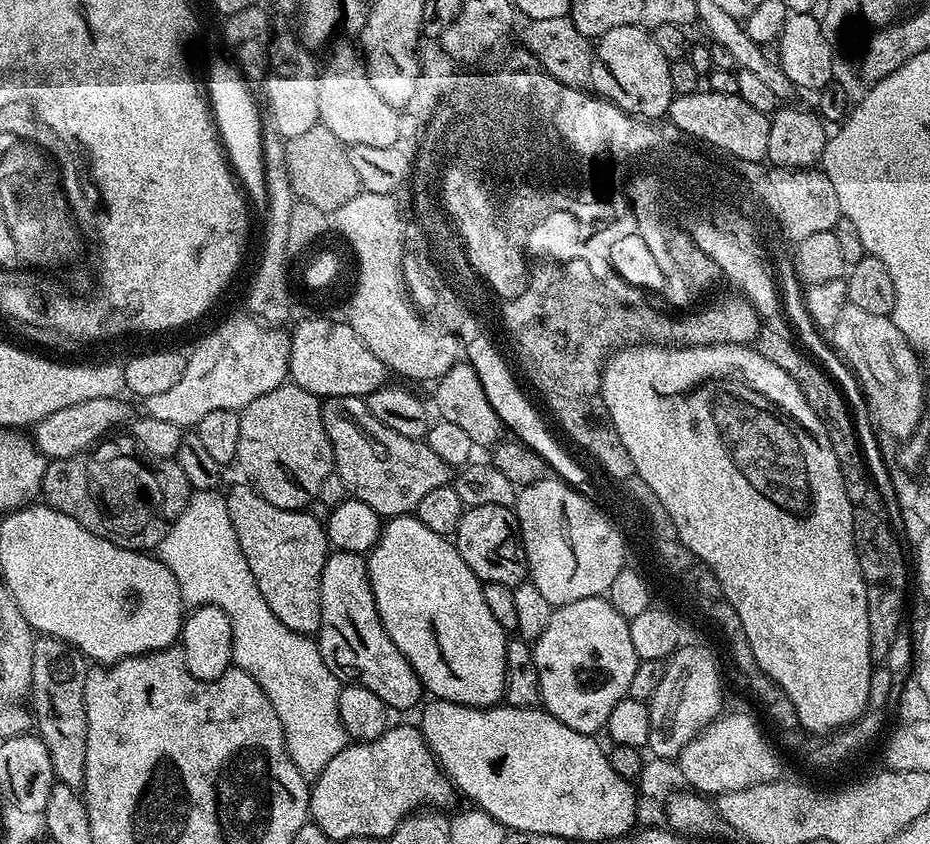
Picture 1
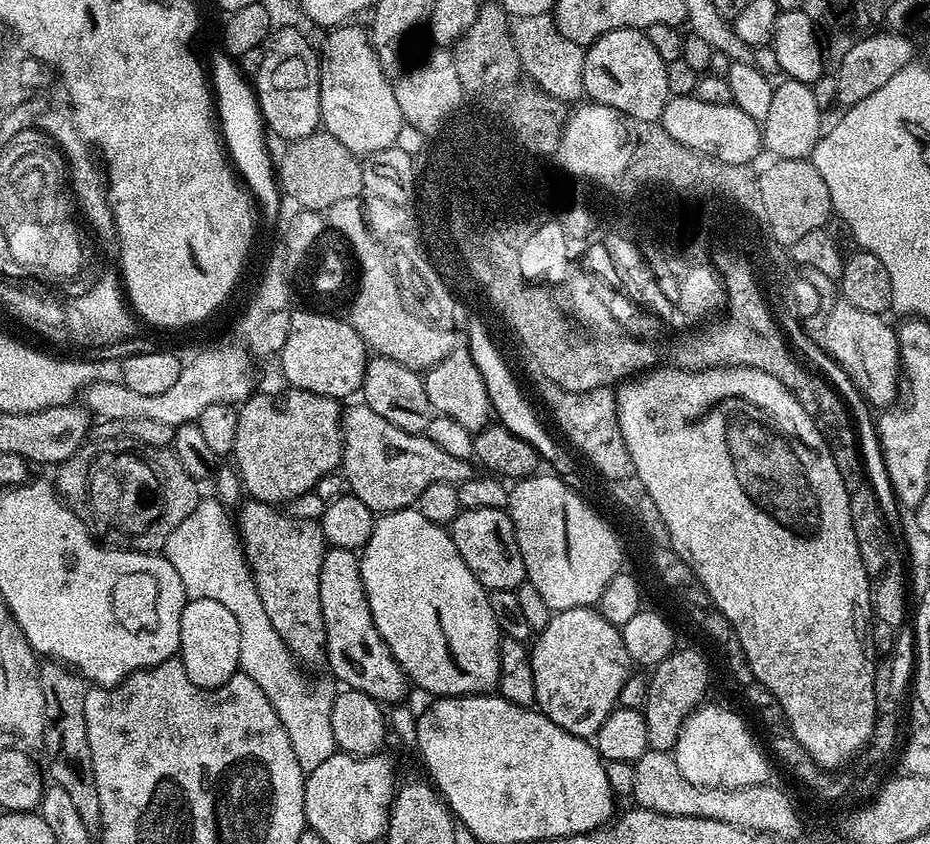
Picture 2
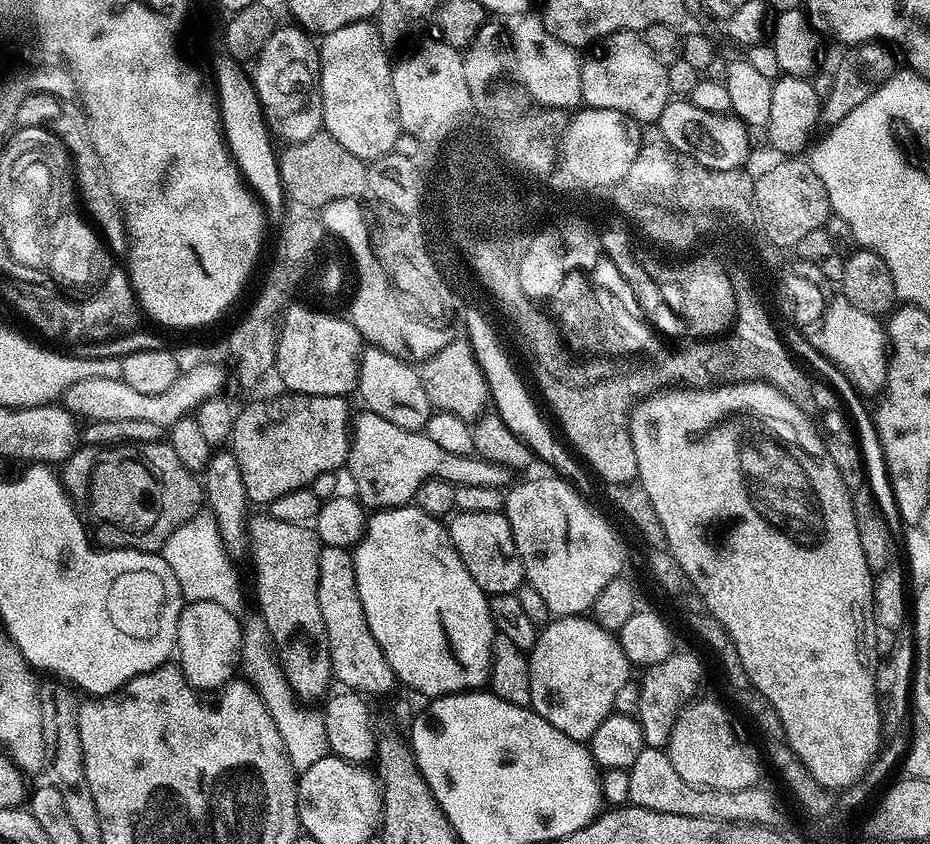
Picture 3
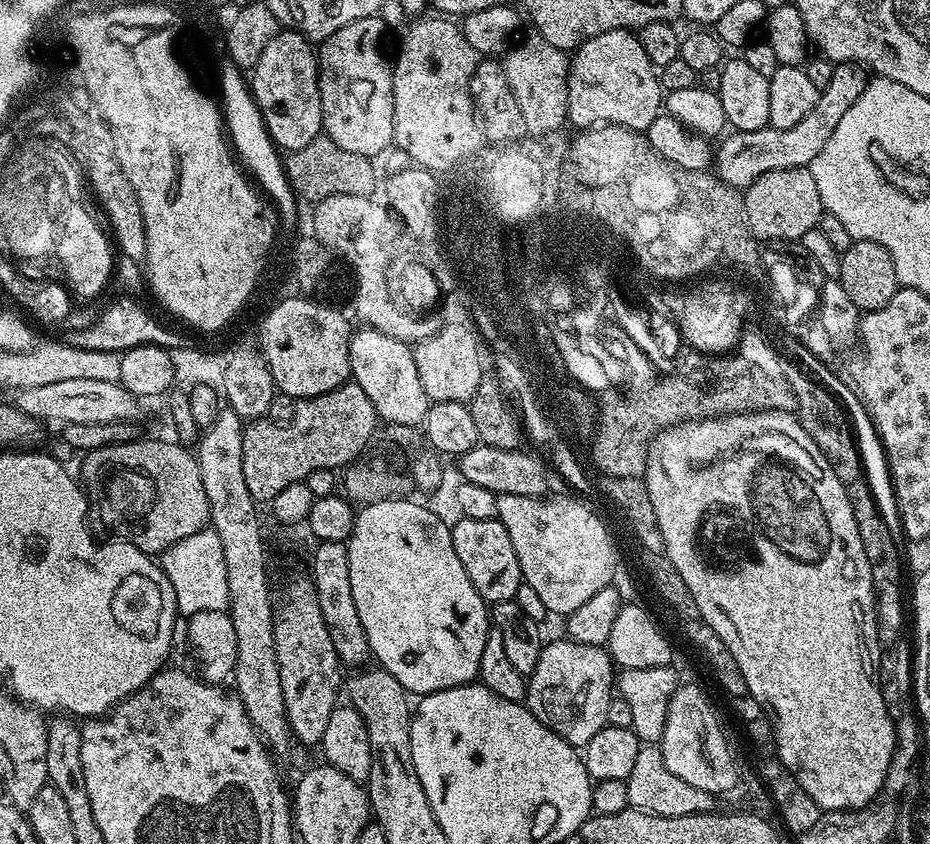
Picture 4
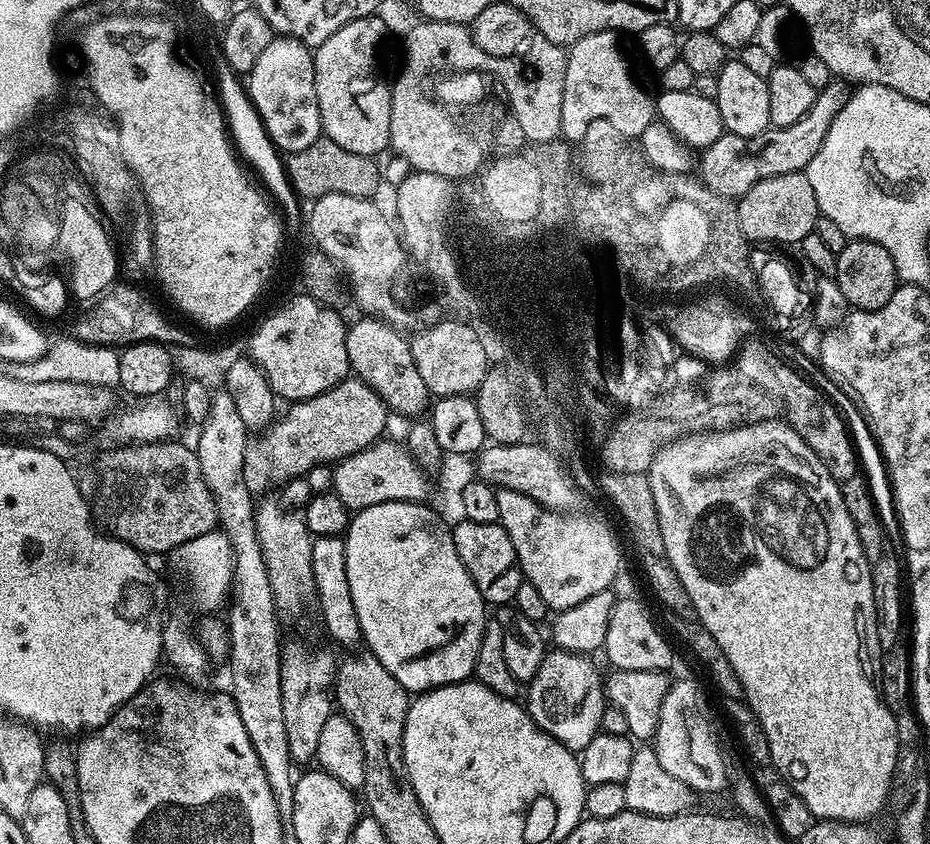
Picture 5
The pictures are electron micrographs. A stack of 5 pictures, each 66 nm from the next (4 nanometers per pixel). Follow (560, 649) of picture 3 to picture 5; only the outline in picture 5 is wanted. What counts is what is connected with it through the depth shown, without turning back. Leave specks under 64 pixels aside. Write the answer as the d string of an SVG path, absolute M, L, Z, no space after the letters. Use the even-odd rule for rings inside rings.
M552 650L544 657L536 676L530 681L526 711L543 732L549 732L571 752L581 753L602 728L606 692L600 676L584 654ZM600 680L600 684L599 684Z

